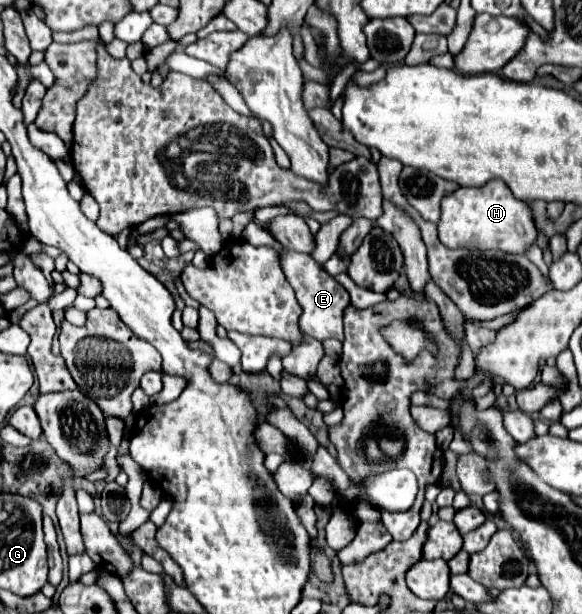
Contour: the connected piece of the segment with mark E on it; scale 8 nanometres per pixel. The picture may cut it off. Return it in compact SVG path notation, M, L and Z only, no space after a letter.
M285 251L281 255L281 265L287 281L297 293L297 301L303 307L303 315L299 319L301 331L319 341L325 341L331 337L337 337L339 341L343 341L343 311L345 307L349 307L347 289L341 287L329 273L325 273L321 265L313 263L309 255L303 255L297 251Z

